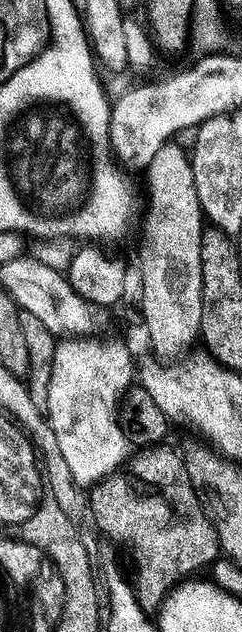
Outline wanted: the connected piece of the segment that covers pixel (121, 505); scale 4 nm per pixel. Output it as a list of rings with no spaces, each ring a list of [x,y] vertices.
[[[114,474],[109,478],[93,486],[88,493],[91,516],[96,526],[111,540],[117,544],[130,546],[135,550],[135,556],[138,559],[137,582],[135,580],[135,589],[140,606],[148,614],[160,611],[169,593],[182,583],[186,578],[192,577],[201,567],[214,565],[222,555],[221,539],[215,530],[215,526],[205,515],[204,507],[198,506],[194,510],[193,516],[186,520],[181,520],[178,524],[173,524],[169,528],[169,518],[163,514],[151,514],[148,517],[142,512],[139,504],[139,498],[135,495],[132,482],[124,477],[123,474]]]

